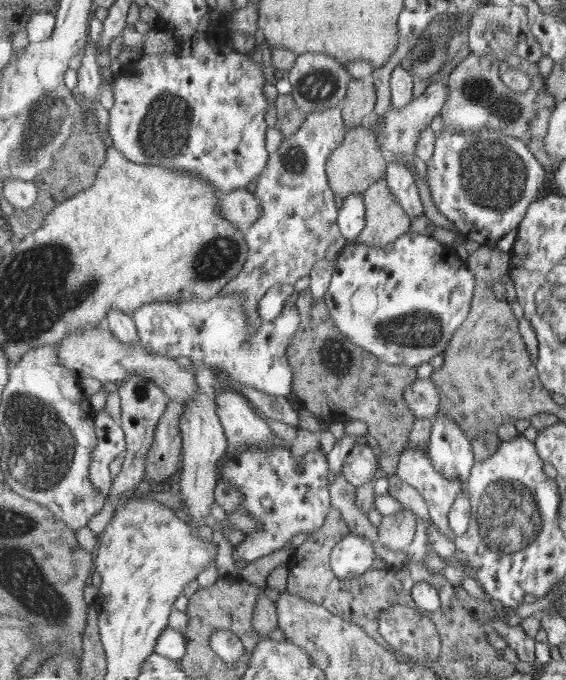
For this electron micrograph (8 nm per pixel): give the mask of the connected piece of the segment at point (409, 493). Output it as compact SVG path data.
M397 474L389 475L389 493L390 496L396 498L405 509L414 510L414 512L421 518L422 530L426 530L426 526L432 524L432 517L430 510L423 495L407 484Z

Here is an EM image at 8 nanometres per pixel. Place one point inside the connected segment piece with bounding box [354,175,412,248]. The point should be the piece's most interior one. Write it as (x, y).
(387, 221)

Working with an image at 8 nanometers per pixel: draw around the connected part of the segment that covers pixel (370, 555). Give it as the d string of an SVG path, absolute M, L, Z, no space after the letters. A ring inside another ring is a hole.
M350 532L332 550L330 563L335 574L344 579L351 576L361 577L361 574L372 568L375 558L377 553L373 543Z

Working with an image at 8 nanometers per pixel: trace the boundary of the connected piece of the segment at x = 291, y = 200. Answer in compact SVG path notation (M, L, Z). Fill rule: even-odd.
M341 104L333 108L328 108L327 110L319 111L316 114L308 115L305 122L301 124L299 130L290 135L285 139L282 145L279 147L279 150L275 153L270 154L270 160L267 164L266 171L259 176L259 179L251 187L251 192L255 192L255 197L261 205L261 218L250 226L250 228L244 229L245 237L247 237L247 243L250 244L250 255L248 256L246 266L242 268L242 271L234 278L231 279L229 284L223 288L220 292L220 297L227 297L229 295L241 293L245 295L245 309L247 309L246 315L248 316L248 332L256 332L261 328L264 318L259 313L259 303L265 299L267 292L270 292L270 289L276 284L295 284L299 282L301 278L310 275L314 270L314 266L323 260L336 260L336 258L341 254L342 250L346 247L349 242L345 237L343 237L343 232L338 224L338 217L341 209L337 206L337 198L333 189L331 189L329 178L327 175L327 164L331 160L331 156L334 155L334 152L338 150L339 145L343 144L343 140L346 139L347 132L352 128L347 128L347 123L343 123L343 107Z

